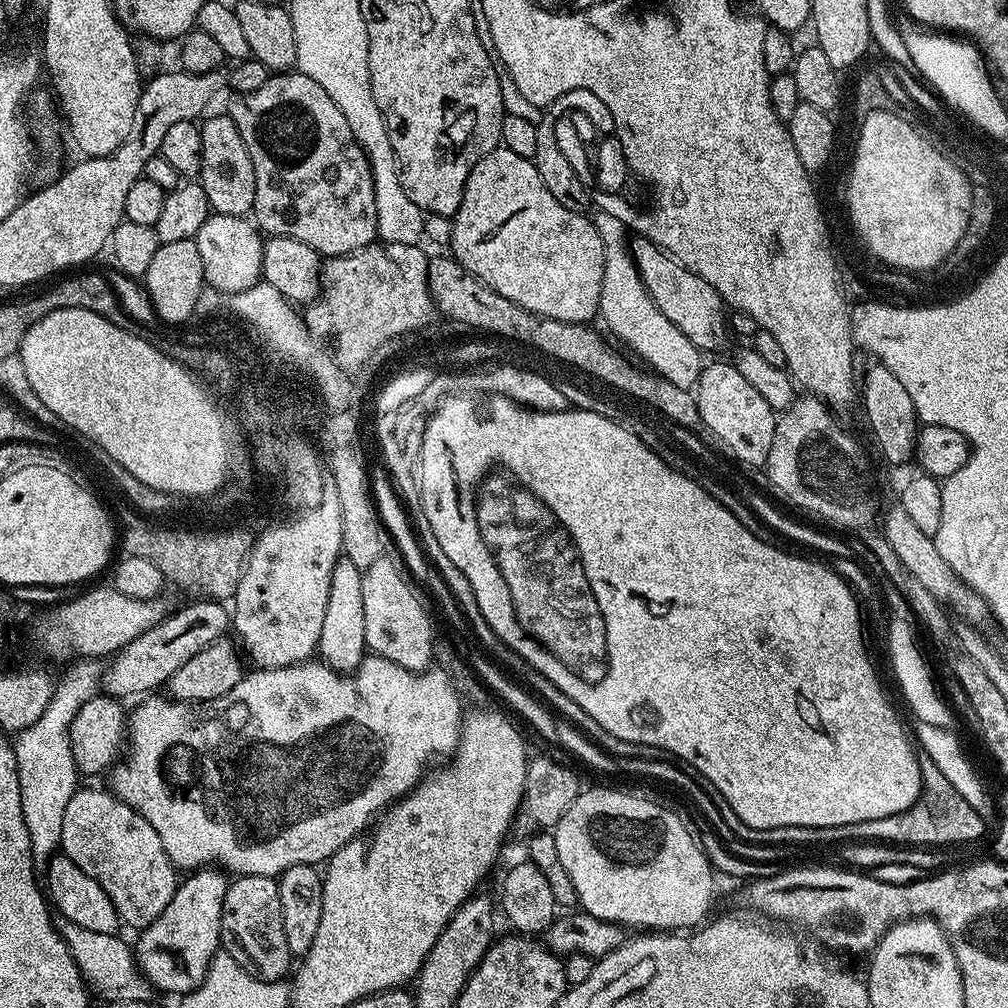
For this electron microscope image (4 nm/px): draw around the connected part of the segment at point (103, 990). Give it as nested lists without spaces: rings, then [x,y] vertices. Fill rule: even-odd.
[[[65,923],[62,935],[74,962],[93,993],[96,992],[105,1002],[134,1002],[135,1000],[152,1000],[154,989],[136,964],[134,948],[123,940],[123,935],[94,934],[94,930],[82,930],[82,926]]]

